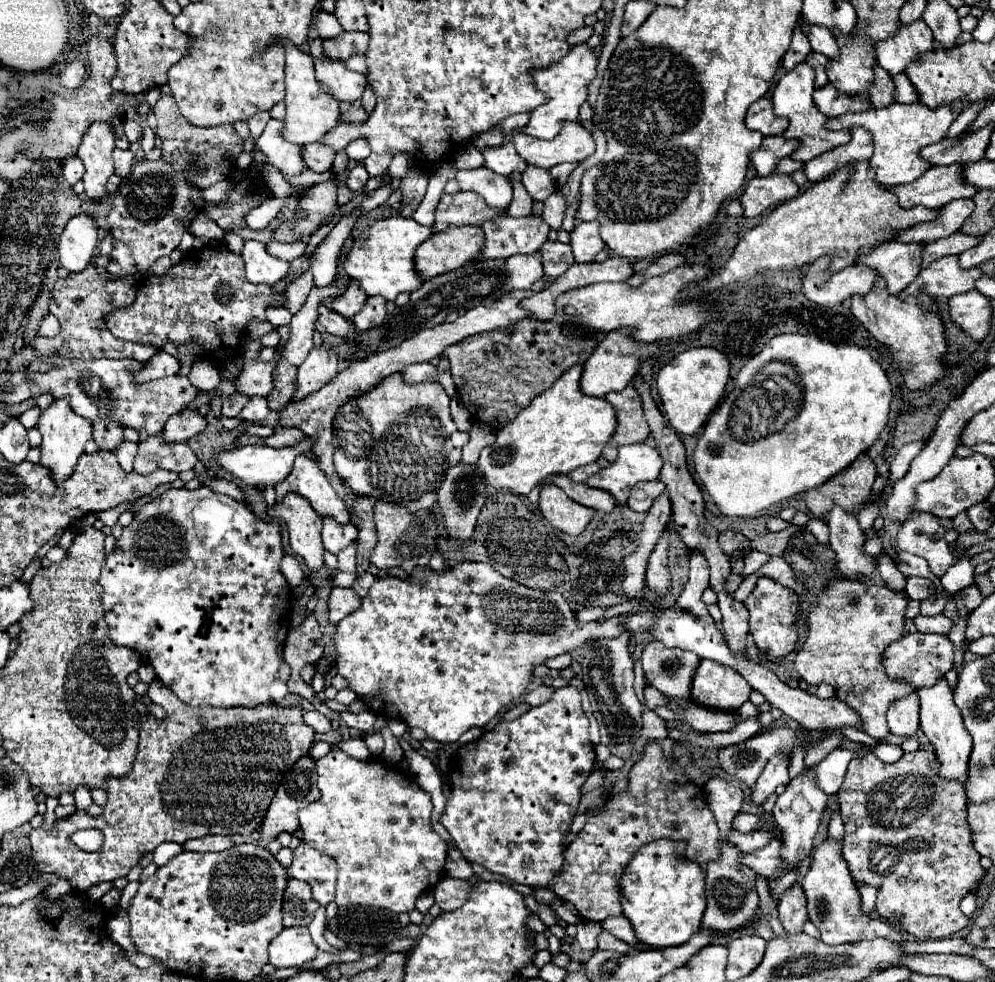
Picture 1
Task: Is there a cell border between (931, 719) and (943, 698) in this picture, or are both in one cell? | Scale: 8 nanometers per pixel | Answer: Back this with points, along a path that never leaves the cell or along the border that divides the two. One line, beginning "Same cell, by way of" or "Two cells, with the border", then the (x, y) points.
Same cell, by way of (930, 718)

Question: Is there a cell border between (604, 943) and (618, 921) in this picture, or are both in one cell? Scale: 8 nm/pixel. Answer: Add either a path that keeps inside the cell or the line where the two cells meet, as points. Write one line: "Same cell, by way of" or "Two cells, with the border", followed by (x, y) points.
Two cells, with the border (603, 930), (611, 932), (611, 934), (613, 934), (615, 938), (618, 938), (619, 940), (626, 942), (629, 946), (632, 946), (632, 949), (634, 951)

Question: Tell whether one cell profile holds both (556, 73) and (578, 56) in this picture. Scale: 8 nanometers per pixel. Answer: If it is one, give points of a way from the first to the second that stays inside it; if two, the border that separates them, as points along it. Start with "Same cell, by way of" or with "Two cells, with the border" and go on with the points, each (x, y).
Same cell, by way of (571, 71)

